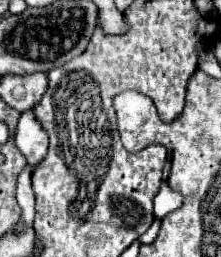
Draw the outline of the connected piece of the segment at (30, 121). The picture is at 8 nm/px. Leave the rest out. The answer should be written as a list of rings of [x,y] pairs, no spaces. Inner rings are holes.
[[[22,112],[18,130],[16,130],[16,146],[26,156],[30,172],[38,168],[48,150],[48,134],[42,130],[42,124],[32,112]]]

